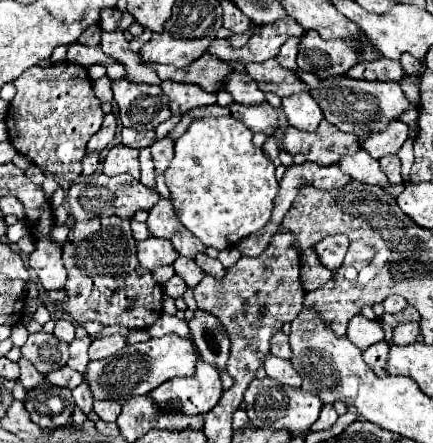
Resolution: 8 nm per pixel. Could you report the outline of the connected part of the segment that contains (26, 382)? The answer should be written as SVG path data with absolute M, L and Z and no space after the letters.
M19 358L19 368L21 368L21 376L19 376L19 382L25 386L25 388L35 388L45 376L41 376L35 368L33 368L33 364L27 360L27 358Z

